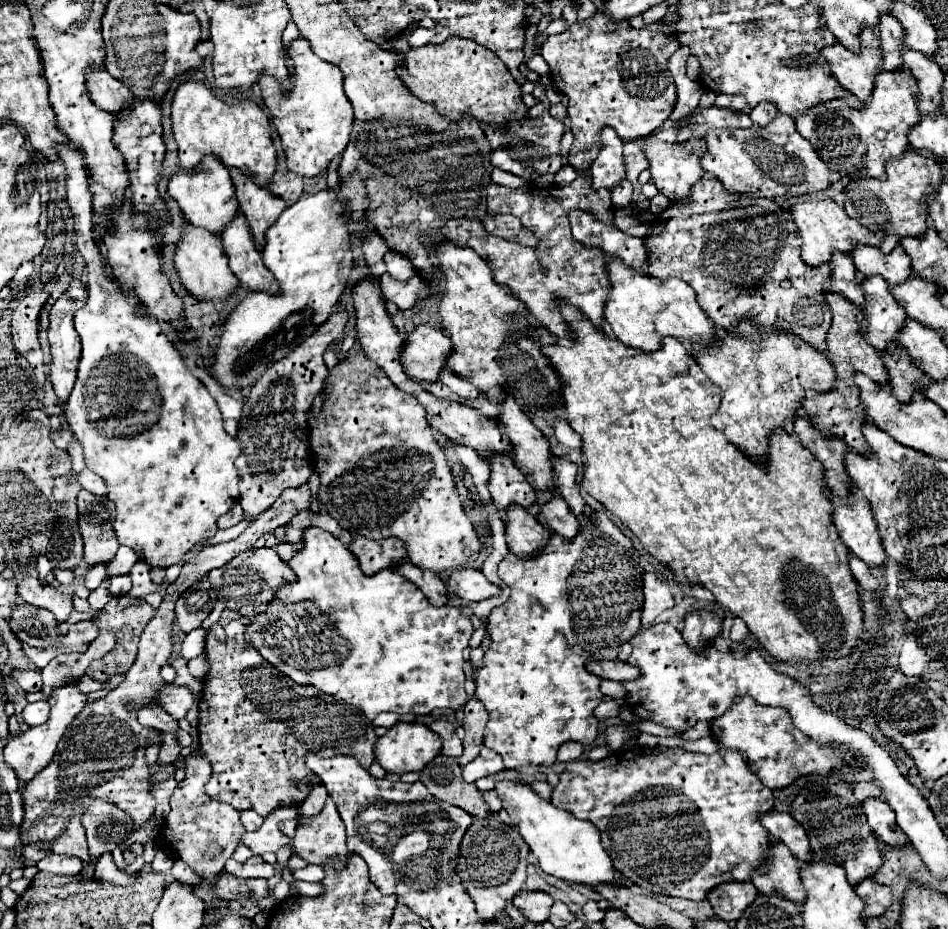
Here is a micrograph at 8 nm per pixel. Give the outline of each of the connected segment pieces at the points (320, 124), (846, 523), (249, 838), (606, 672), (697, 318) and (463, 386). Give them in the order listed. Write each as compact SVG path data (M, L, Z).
M298 38L288 54L296 62L296 76L290 78L292 80L290 94L284 96L278 82L274 82L274 78L270 76L260 78L260 88L264 104L280 134L288 170L300 176L314 178L326 172L332 158L342 154L344 148L348 146L354 112L342 88L342 72L334 64L318 58L304 38Z
M858 488L852 490L850 498L836 500L832 518L840 538L850 548L850 552L854 552L868 566L886 564L888 556L884 552L874 516L870 512L870 504L866 502Z
M268 816L262 824L260 830L256 832L244 832L242 834L242 842L256 854L266 854L266 852L276 852L282 846L288 846L290 850L294 850L292 840L288 836L284 836L278 826L276 826L276 816Z
M612 660L612 662L592 662L588 666L588 670L600 678L608 678L608 680L618 680L618 682L628 682L628 680L636 680L640 676L640 670L628 662L622 660Z
M618 258L608 264L608 274L612 288L604 318L616 338L626 346L654 352L660 348L660 340L666 336L702 346L710 346L718 340L712 318L700 308L700 304L696 302L696 292L684 280L660 280L642 276L636 270L630 270L630 266L626 266L624 262L618 262Z
M442 370L440 382L446 384L452 392L456 392L456 394L458 394L460 398L464 398L464 400L474 400L474 398L480 396L480 392L478 392L476 386L472 386L472 384L466 382L464 378L458 378L458 376L456 376L454 372L450 372L450 370Z

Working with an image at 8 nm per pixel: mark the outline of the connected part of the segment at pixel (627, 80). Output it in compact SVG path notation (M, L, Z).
M570 26L568 34L558 34L550 36L544 46L542 46L542 58L550 66L550 76L552 84L558 92L568 96L568 116L572 122L572 134L574 134L574 144L568 154L568 164L572 164L576 170L588 170L594 158L600 152L602 138L600 132L604 126L612 126L618 136L624 142L632 142L638 138L644 138L658 130L668 116L672 114L676 106L676 86L674 78L668 70L668 58L678 50L676 38L664 36L662 32L652 32L652 30L636 30L632 26L616 28L614 32L594 32L586 30L584 26Z

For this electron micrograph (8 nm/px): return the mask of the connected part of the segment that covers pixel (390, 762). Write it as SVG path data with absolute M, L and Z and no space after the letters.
M398 722L376 742L374 754L390 774L420 772L442 752L442 740L424 724Z

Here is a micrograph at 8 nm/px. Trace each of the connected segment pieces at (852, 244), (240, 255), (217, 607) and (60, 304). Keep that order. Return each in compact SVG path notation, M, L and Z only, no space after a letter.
M806 196L798 198L796 204L792 206L792 216L798 226L798 232L804 240L802 244L802 260L808 266L820 266L824 262L832 260L834 252L844 252L850 254L858 244L868 244L868 246L880 246L884 240L884 234L874 234L866 230L860 222L850 218L844 208L840 208L834 200L810 200Z
M244 216L234 218L234 222L226 226L222 234L222 242L230 260L230 270L236 274L240 284L244 284L250 290L260 290L266 294L280 292L276 278L264 266L262 256L254 246L254 238L250 234L250 228Z
M218 600L218 602L214 604L214 608L212 608L210 616L202 622L202 628L204 628L204 630L210 630L210 626L218 622L218 618L220 618L220 614L222 614L222 610L224 610L224 608L226 608L226 606L224 606L224 602L220 602L220 600Z
M74 280L70 288L56 300L56 304L50 310L50 328L48 328L48 340L50 340L50 352L52 352L52 364L50 364L50 378L54 384L54 392L60 400L60 406L64 406L66 398L70 396L70 390L76 382L76 368L80 358L80 342L76 336L76 330L72 326L72 316L78 308L82 308L86 302L86 290L82 290L80 282Z

